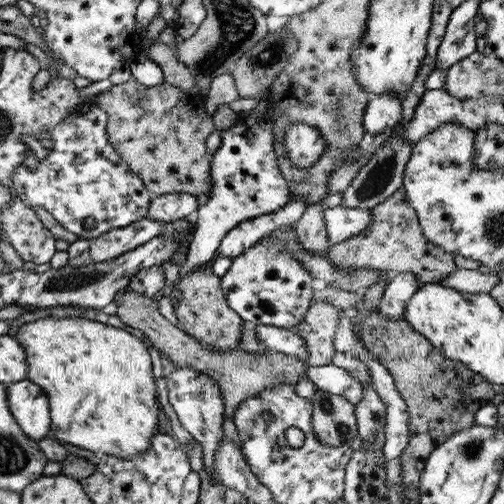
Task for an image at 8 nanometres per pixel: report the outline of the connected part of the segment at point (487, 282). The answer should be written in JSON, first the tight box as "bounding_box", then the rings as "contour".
{"bounding_box":[437,269,500,293],"contour":[[[457,269],[456,272],[448,274],[444,280],[437,282],[466,293],[489,293],[500,282],[500,277],[497,271],[483,274],[478,269]]]}

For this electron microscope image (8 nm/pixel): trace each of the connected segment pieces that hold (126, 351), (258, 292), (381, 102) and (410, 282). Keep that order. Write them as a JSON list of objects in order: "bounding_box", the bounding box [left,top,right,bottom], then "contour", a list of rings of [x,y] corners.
[{"bounding_box":[14,316,160,460],"contour":[[[46,316],[36,321],[26,323],[20,327],[14,337],[22,342],[22,347],[26,350],[26,362],[29,365],[28,379],[33,383],[38,383],[45,389],[45,393],[49,397],[50,414],[54,416],[52,420],[52,430],[56,441],[62,444],[72,444],[73,446],[88,450],[92,453],[103,452],[104,455],[112,456],[118,459],[133,460],[135,457],[151,450],[151,441],[156,435],[156,426],[158,426],[158,416],[160,416],[160,408],[156,406],[156,384],[154,384],[154,375],[152,372],[152,361],[150,353],[144,345],[144,340],[140,340],[136,335],[130,334],[121,328],[114,328],[96,320],[86,320],[82,317],[63,317]]]},{"bounding_box":[221,237,314,329],"contour":[[[263,237],[254,246],[232,259],[232,266],[221,277],[229,305],[248,324],[262,324],[282,328],[299,329],[306,311],[312,304],[314,278],[312,274],[292,258],[286,242],[278,238]]]},{"bounding_box":[364,92,402,133],"contour":[[[393,92],[371,95],[364,116],[366,133],[380,133],[386,129],[391,131],[402,119],[401,102],[400,95]]]},{"bounding_box":[378,272,423,319],"contour":[[[401,272],[391,275],[384,294],[379,302],[378,309],[386,319],[396,319],[403,316],[410,297],[423,284],[412,272]]]}]

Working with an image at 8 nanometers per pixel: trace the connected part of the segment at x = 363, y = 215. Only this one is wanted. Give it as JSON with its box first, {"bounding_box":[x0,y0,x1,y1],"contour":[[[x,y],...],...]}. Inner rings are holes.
{"bounding_box":[325,205,373,245],"contour":[[[338,205],[325,211],[325,230],[330,238],[330,245],[340,244],[348,238],[371,228],[373,222],[369,209],[344,208]]]}

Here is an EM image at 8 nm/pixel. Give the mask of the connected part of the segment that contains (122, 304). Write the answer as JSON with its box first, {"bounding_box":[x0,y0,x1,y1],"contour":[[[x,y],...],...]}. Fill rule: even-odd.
{"bounding_box":[116,287,309,414],"contour":[[[126,287],[116,296],[116,316],[132,328],[141,331],[163,356],[174,366],[190,367],[198,373],[210,376],[220,386],[224,396],[226,412],[232,414],[240,402],[252,398],[266,388],[274,388],[278,384],[296,384],[300,376],[309,368],[307,361],[284,353],[266,352],[250,353],[240,348],[234,351],[218,352],[214,348],[202,346],[194,336],[187,334],[182,328],[170,323],[158,309],[158,302],[153,297],[147,297]]]}

